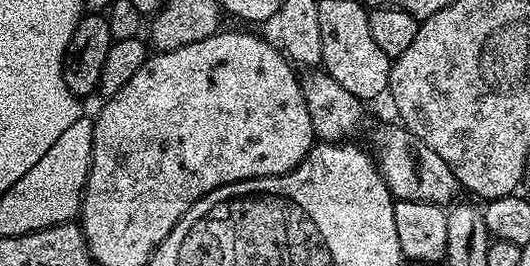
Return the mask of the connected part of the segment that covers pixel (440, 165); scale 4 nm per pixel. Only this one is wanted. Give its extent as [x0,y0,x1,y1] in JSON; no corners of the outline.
[371,124,458,207]

